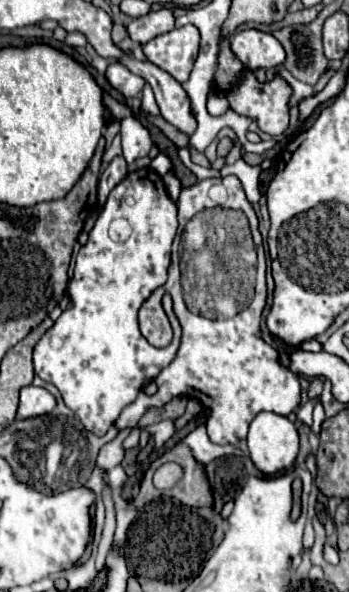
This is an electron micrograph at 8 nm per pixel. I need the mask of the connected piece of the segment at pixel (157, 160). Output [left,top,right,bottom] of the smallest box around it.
[150,153,172,175]

